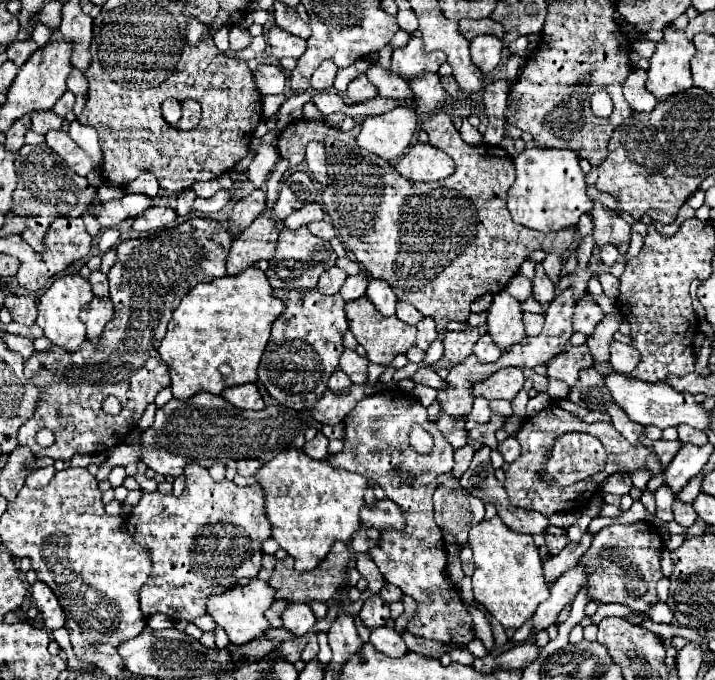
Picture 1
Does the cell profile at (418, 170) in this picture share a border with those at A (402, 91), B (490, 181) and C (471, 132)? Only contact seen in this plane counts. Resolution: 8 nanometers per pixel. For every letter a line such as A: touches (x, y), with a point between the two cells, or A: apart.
A: apart
B: touches (431, 180)
C: apart

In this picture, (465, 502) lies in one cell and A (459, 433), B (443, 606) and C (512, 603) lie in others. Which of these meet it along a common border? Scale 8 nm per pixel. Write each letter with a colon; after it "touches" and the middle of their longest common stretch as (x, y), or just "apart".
A: apart
B: touches (433, 511)
C: touches (471, 528)

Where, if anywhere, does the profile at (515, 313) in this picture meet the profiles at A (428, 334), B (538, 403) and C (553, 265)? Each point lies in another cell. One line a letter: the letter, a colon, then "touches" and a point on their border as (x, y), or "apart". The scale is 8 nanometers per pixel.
A: apart
B: apart
C: apart

